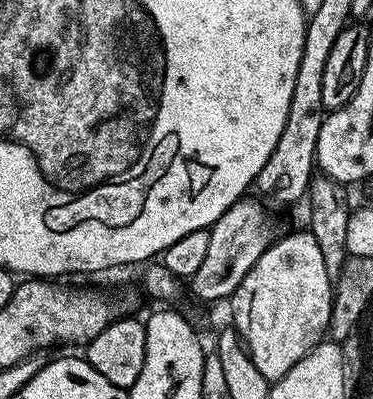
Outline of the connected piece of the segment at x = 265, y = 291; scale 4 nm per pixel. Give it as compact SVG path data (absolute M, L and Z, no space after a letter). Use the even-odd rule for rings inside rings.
M312 232L288 233L283 237L284 234L273 241L258 263L250 267L246 279L230 298L231 324L254 359L254 367L262 371L269 383L282 380L294 363L325 340L334 292L334 278L326 271L322 247L318 247Z

